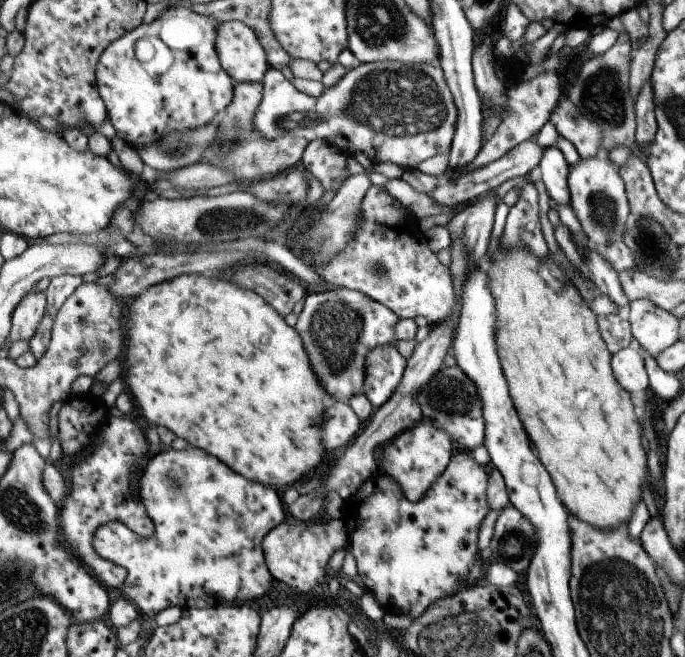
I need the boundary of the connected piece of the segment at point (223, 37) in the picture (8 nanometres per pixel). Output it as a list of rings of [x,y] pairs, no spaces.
[[[244,22],[221,23],[216,48],[221,64],[235,82],[261,82],[271,68],[260,37]]]

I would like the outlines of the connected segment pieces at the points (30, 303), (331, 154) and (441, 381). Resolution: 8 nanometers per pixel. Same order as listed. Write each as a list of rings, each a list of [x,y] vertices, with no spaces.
[[[31,291],[26,294],[12,314],[10,341],[30,342],[39,328],[44,312],[47,311],[48,296],[45,291]]]
[[[323,139],[312,140],[305,149],[302,166],[317,176],[326,190],[339,192],[347,177],[347,157],[342,150]]]
[[[446,365],[439,372],[439,376],[431,379],[418,396],[424,420],[431,421],[439,428],[448,432],[457,442],[460,442],[468,451],[479,448],[487,438],[484,420],[484,404],[478,388],[473,384],[469,375],[459,365]]]

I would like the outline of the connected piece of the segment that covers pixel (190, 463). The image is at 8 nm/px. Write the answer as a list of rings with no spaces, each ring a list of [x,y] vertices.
[[[170,446],[159,447],[152,454],[153,460],[149,461],[141,484],[138,484],[138,494],[145,499],[149,516],[156,523],[155,535],[142,537],[126,524],[113,522],[101,525],[94,536],[97,552],[127,570],[127,578],[121,587],[123,596],[136,602],[141,614],[154,619],[169,607],[206,609],[225,602],[255,600],[265,596],[271,590],[275,577],[265,556],[264,540],[269,532],[290,519],[290,515],[285,514],[288,507],[279,496],[281,491],[247,480],[241,473],[233,472],[224,461],[201,448],[188,446],[174,450]]]

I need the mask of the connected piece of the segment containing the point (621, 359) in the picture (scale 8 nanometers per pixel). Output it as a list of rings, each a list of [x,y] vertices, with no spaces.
[[[634,345],[621,349],[613,355],[612,367],[616,379],[623,388],[635,392],[650,392],[650,376],[646,368],[646,360]]]

